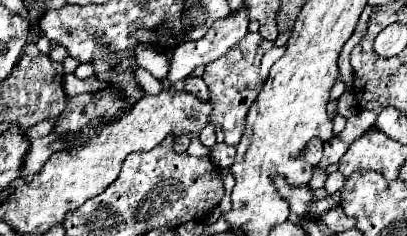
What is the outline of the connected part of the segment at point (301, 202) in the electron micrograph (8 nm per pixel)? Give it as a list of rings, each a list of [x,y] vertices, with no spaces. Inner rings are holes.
[[[277,178],[277,188],[279,192],[287,198],[289,206],[291,206],[291,214],[301,218],[305,214],[309,214],[309,202],[313,202],[313,192],[309,186],[301,186],[301,188],[289,188],[281,178]]]

